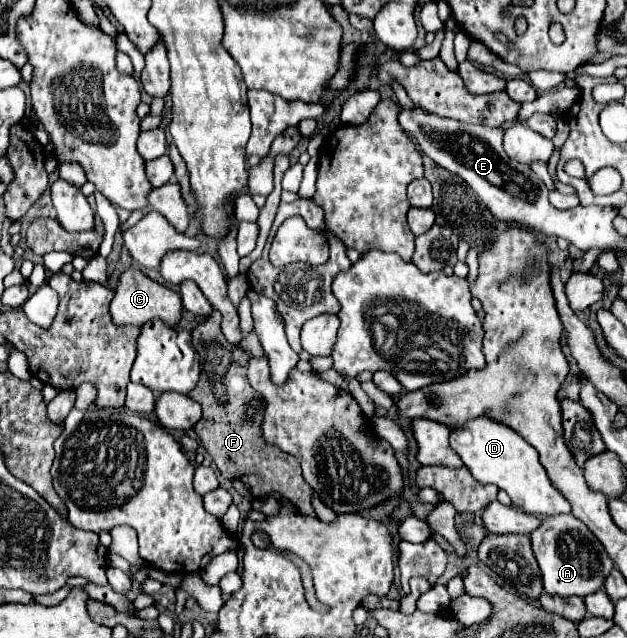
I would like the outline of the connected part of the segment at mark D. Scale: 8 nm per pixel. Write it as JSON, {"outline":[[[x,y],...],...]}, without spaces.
{"outline":[[[477,416],[467,420],[463,426],[453,428],[449,434],[449,444],[469,468],[471,476],[475,476],[481,484],[495,484],[505,490],[513,504],[523,512],[537,516],[571,512],[569,502],[551,486],[545,468],[539,464],[537,452],[509,426],[503,426],[489,416]]]}

